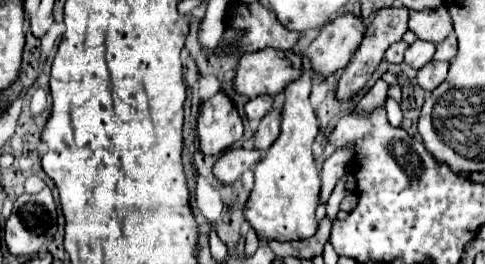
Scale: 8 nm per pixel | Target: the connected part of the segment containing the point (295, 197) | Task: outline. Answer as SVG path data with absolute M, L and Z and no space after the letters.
M305 64L303 74L283 90L281 134L255 166L255 186L245 204L245 218L261 240L303 240L317 232L315 210L319 206L319 174L315 168L311 144L319 132L317 116L309 104L311 68Z

